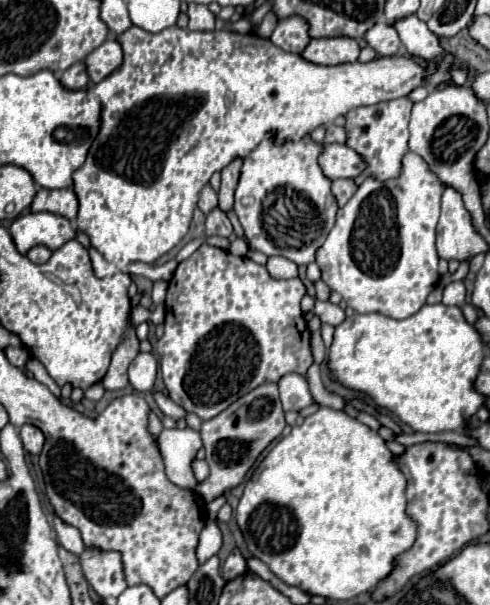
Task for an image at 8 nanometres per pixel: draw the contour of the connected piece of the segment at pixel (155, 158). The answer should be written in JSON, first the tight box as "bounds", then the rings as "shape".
{"bounds":[74,26,446,264],"shape":[[[132,26],[130,30],[126,30],[126,34],[116,36],[116,40],[122,44],[124,62],[114,74],[110,74],[110,78],[104,78],[102,82],[90,86],[90,90],[94,94],[98,94],[102,100],[102,130],[100,130],[98,138],[94,140],[94,146],[90,148],[90,154],[88,154],[84,166],[74,172],[74,192],[80,202],[80,210],[78,210],[78,218],[76,218],[78,230],[84,230],[90,238],[90,244],[112,264],[128,264],[128,262],[154,264],[158,258],[168,254],[186,236],[190,220],[192,220],[192,212],[198,202],[198,194],[200,194],[202,186],[208,184],[210,176],[214,172],[220,172],[236,156],[244,158],[248,152],[252,152],[262,142],[266,132],[278,132],[276,142],[298,140],[304,134],[310,134],[320,124],[332,124],[340,114],[348,114],[352,108],[370,106],[370,104],[378,104],[384,100],[408,96],[414,88],[422,86],[424,78],[432,76],[438,70],[440,62],[446,58],[446,54],[444,54],[440,58],[426,60],[426,66],[422,66],[410,54],[394,54],[394,56],[376,58],[368,64],[352,62],[352,64],[338,64],[338,66],[320,66],[320,64],[306,62],[300,54],[284,52],[282,48],[274,46],[270,40],[264,40],[256,34],[236,34],[236,32],[228,32],[228,30],[190,32],[190,30],[184,30],[178,26],[170,26],[158,34],[146,32],[138,26]]]}

